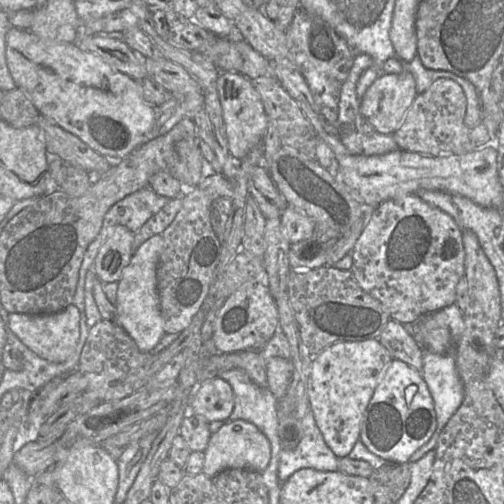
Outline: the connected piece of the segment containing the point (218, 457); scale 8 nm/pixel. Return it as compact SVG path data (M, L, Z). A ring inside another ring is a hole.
M238 419L224 424L212 434L205 453L203 472L213 478L225 469L246 469L262 473L271 460L271 445L268 438L254 424Z

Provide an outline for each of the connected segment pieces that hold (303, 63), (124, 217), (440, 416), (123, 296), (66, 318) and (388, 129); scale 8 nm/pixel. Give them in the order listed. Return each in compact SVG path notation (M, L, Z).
M300 8L285 31L292 62L305 78L324 119L335 125L339 114L341 89L353 65L355 53L327 22Z
M146 186L115 203L106 213L97 237L88 246L81 264L79 277L85 277L93 269L95 258L117 225L136 233L152 216L159 212L170 199L156 194Z
M453 348L445 354L423 349L422 375L436 413L437 424L433 435L440 434L464 398L464 387L456 369Z
M156 234L134 251L118 281L117 300L114 304L114 320L144 352L151 352L165 334L157 289L157 267L162 248L162 234Z
M73 304L52 314L10 313L7 324L31 351L45 360L56 363L63 362L72 355L80 338L80 311Z
M410 72L380 74L361 97L360 112L376 132L393 134L417 94Z

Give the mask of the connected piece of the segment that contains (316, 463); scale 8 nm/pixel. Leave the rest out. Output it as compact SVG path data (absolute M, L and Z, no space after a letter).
M312 411L302 419L303 438L293 450L282 449L279 456L278 480L284 483L299 469L338 471L339 458L326 444Z

